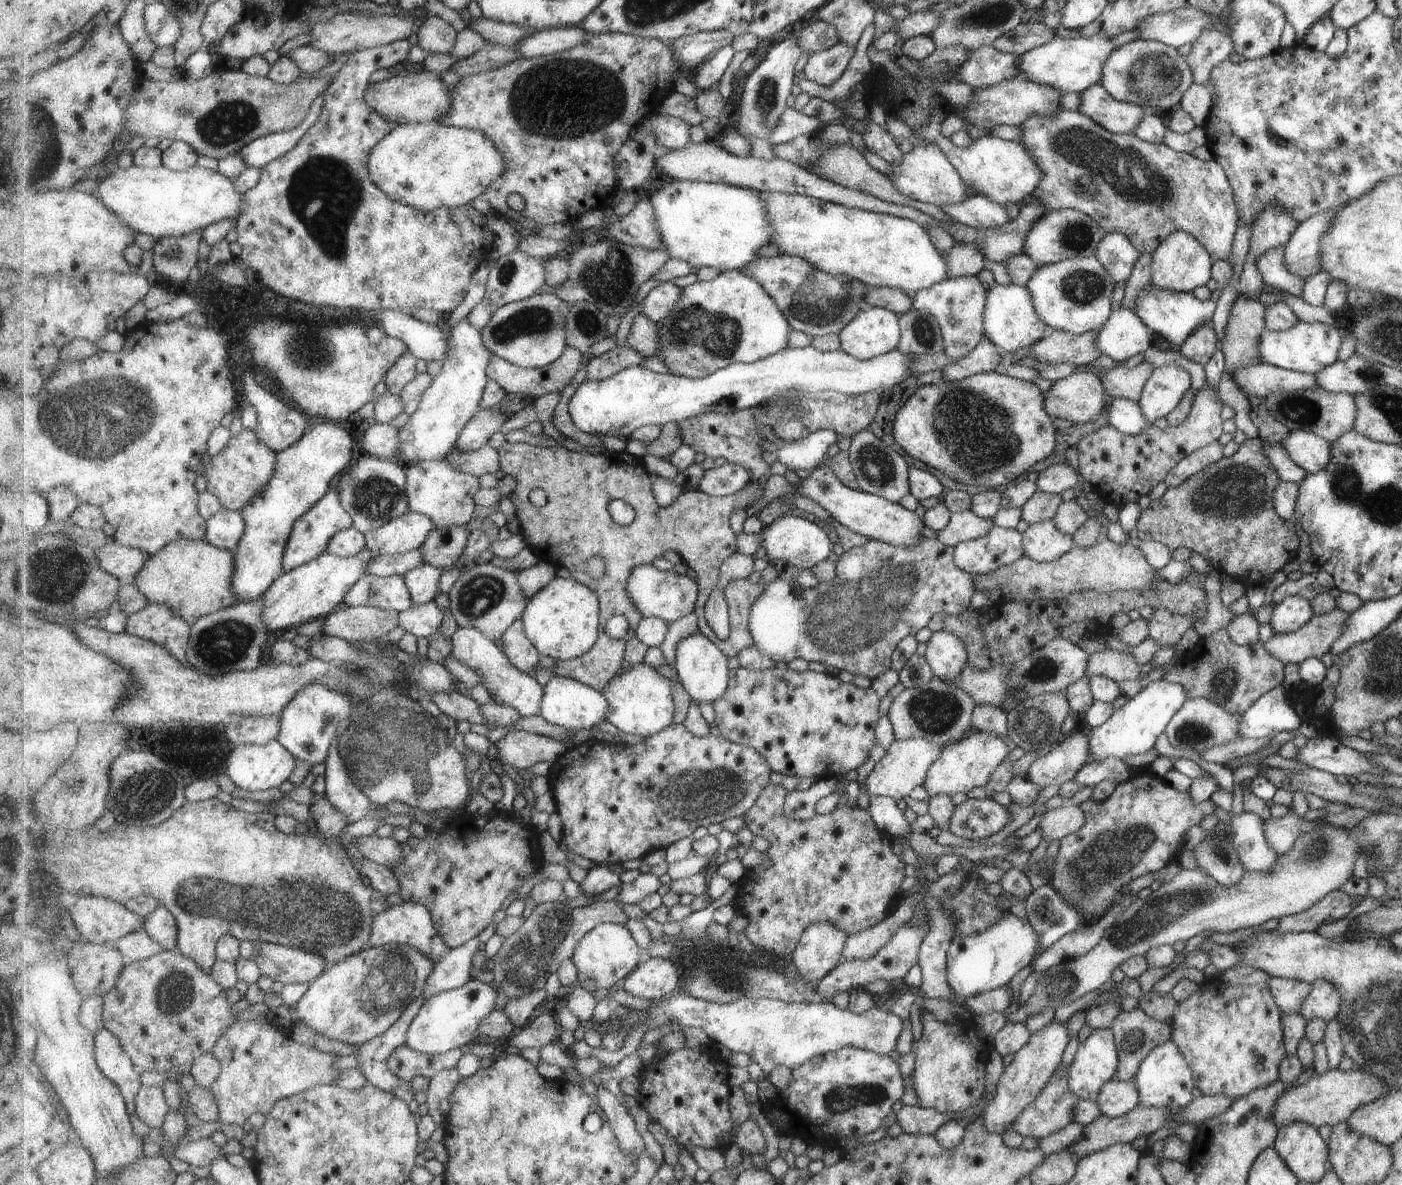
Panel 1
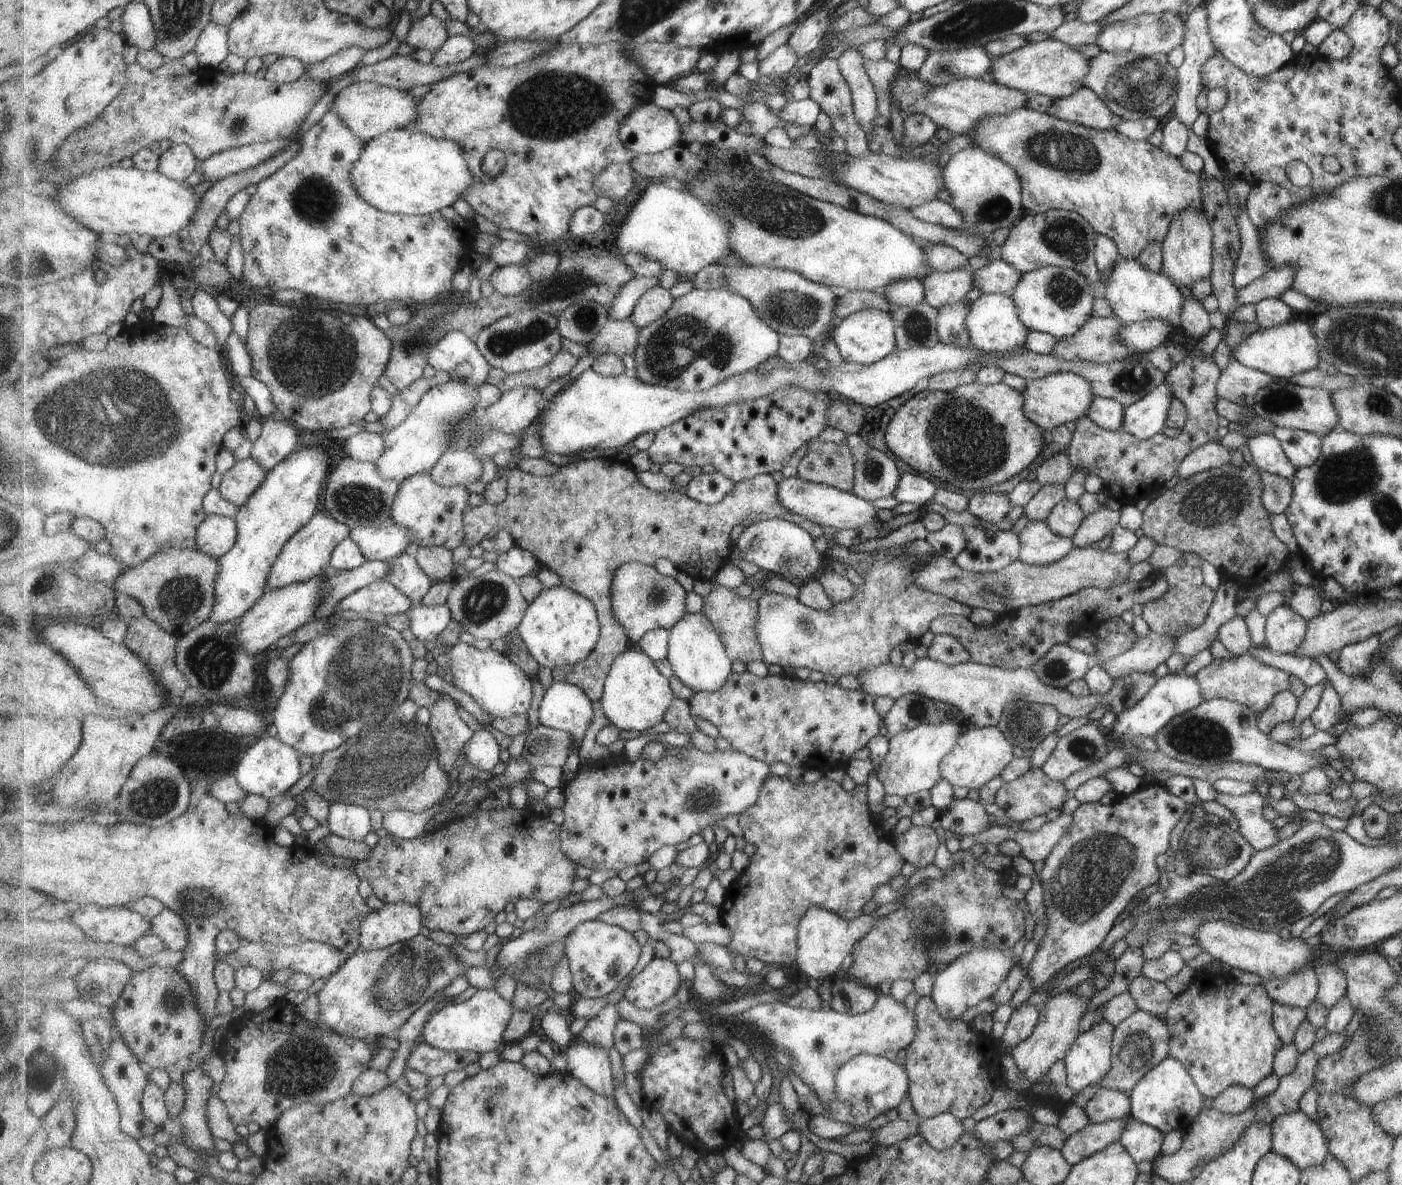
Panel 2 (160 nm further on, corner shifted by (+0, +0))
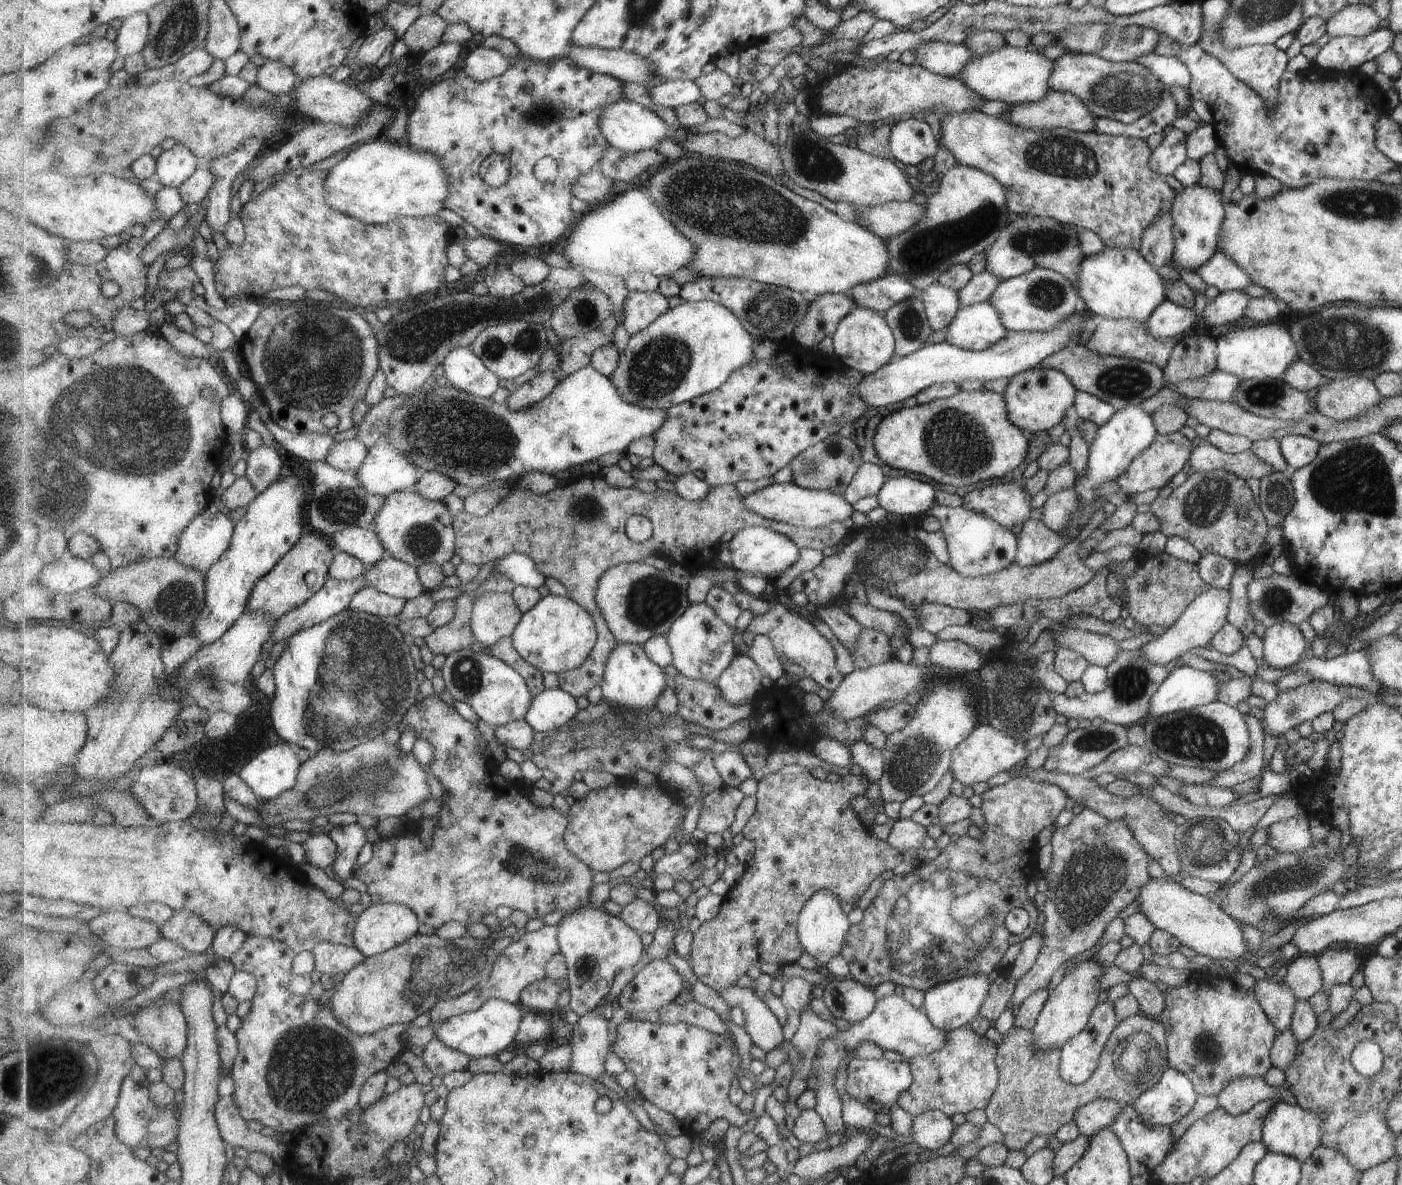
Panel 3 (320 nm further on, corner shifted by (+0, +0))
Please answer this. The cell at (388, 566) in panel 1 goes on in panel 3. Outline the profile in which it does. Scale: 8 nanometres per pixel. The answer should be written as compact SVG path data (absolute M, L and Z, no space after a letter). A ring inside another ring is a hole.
M366 574L350 581L340 581L329 576L325 586L299 608L278 620L270 640L287 641L300 630L311 628L350 606L359 589L367 586Z

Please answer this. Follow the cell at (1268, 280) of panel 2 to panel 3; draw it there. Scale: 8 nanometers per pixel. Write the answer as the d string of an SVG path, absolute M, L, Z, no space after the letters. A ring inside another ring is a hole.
M1240 290L1220 292L1210 303L1204 305L1201 320L1209 327L1233 322L1243 316L1248 300L1249 297Z

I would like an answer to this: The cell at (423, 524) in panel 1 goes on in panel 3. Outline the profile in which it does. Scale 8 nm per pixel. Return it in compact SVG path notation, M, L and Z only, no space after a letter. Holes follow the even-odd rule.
M349 527L330 536L340 551L362 560L366 565L387 556L386 546L372 527Z

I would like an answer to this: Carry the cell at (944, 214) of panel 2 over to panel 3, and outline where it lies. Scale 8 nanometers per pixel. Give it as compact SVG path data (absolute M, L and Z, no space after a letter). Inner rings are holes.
M889 201L871 208L858 207L855 221L884 241L907 230L922 218L923 205L913 201Z

